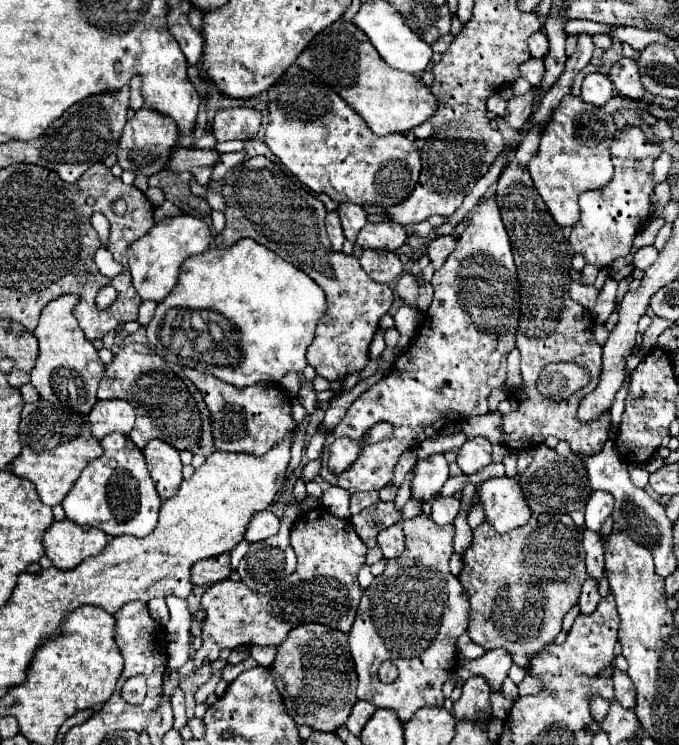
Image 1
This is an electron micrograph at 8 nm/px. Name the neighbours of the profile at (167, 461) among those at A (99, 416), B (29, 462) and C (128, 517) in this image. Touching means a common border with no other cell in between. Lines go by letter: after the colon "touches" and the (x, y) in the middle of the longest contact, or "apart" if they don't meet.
A: apart
B: apart
C: touches (151, 476)

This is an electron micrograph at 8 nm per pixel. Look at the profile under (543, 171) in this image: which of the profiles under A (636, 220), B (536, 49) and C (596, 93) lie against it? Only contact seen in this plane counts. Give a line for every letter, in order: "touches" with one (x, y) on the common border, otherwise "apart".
A: touches (599, 188)
B: apart
C: touches (589, 103)

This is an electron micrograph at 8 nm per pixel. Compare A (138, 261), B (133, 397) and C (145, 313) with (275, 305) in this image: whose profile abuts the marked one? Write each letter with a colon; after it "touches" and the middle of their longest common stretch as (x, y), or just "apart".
A: touches (179, 273)
B: touches (157, 354)
C: touches (153, 314)

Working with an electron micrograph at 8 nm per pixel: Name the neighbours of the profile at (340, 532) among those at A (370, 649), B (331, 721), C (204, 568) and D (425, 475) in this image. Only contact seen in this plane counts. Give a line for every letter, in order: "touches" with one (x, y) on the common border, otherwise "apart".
A: touches (356, 612)
B: touches (312, 622)
C: touches (217, 581)
D: apart

